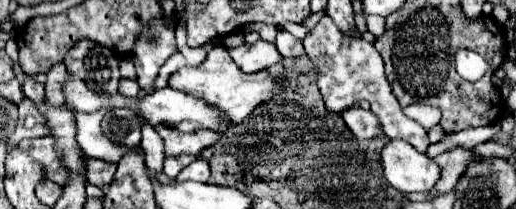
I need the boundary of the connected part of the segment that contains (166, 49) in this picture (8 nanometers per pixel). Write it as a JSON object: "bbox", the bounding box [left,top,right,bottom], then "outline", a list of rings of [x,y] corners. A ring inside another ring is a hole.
{"bbox":[133,20,175,94],"outline":[[[153,20],[143,28],[133,48],[133,64],[137,70],[137,84],[145,94],[155,92],[155,78],[165,60],[175,54],[175,32],[163,20]]]}

